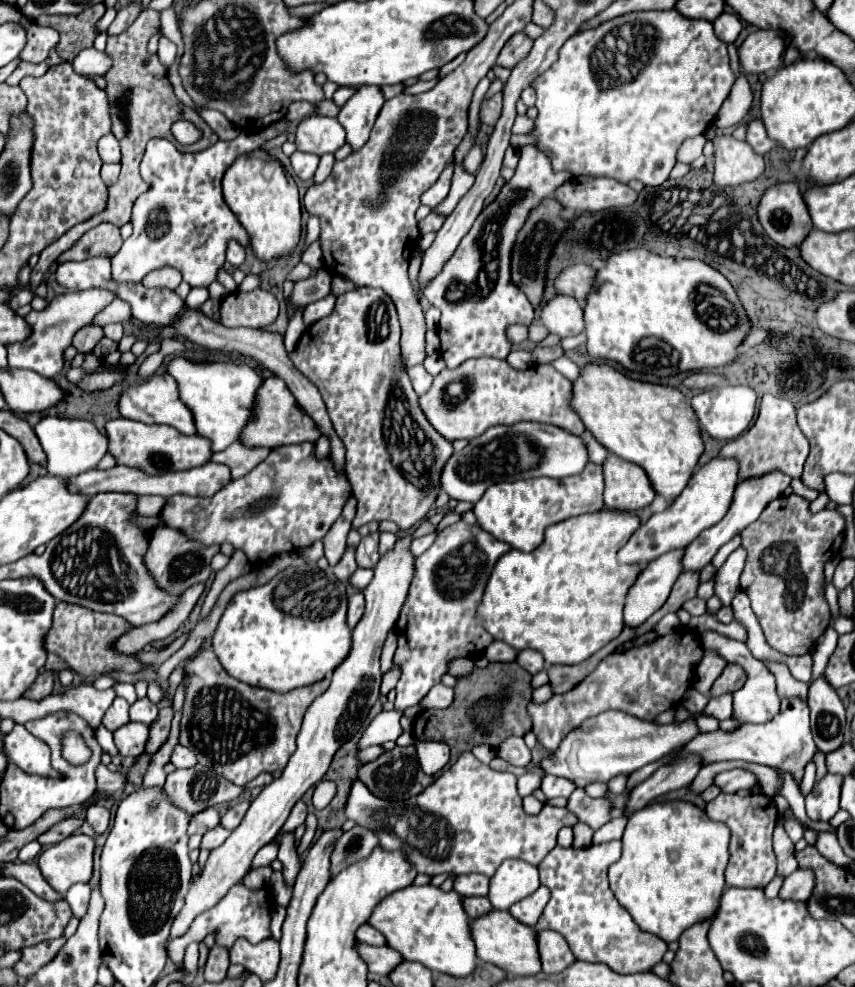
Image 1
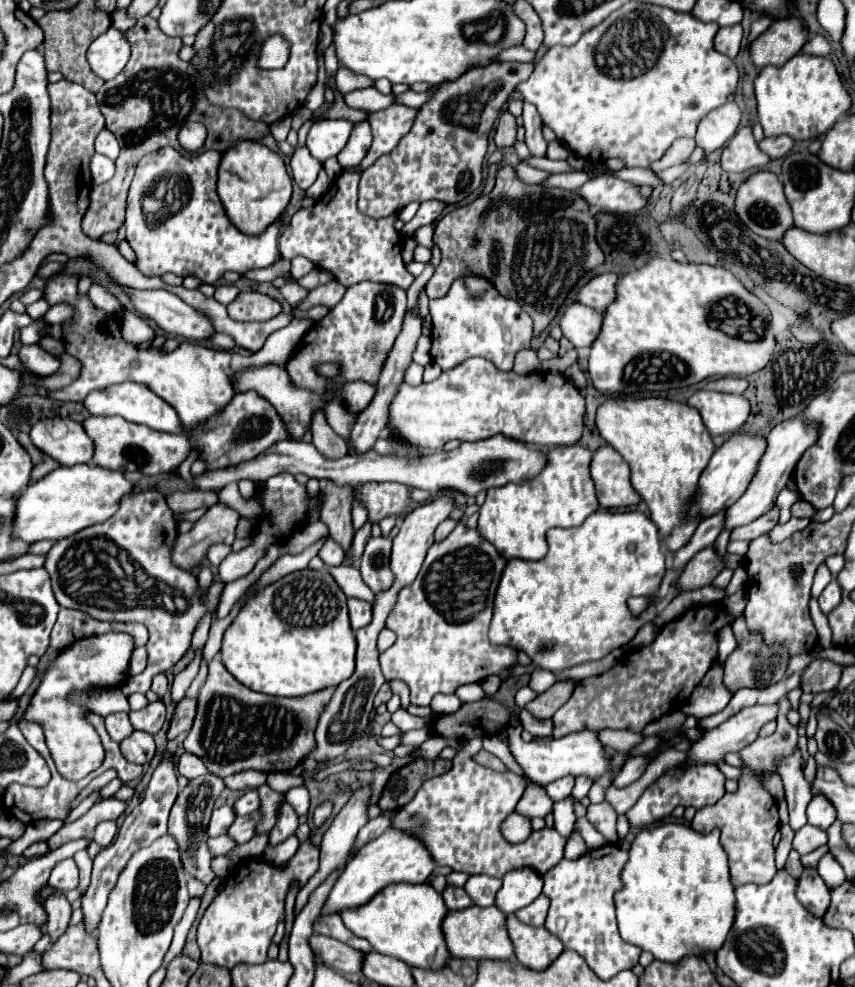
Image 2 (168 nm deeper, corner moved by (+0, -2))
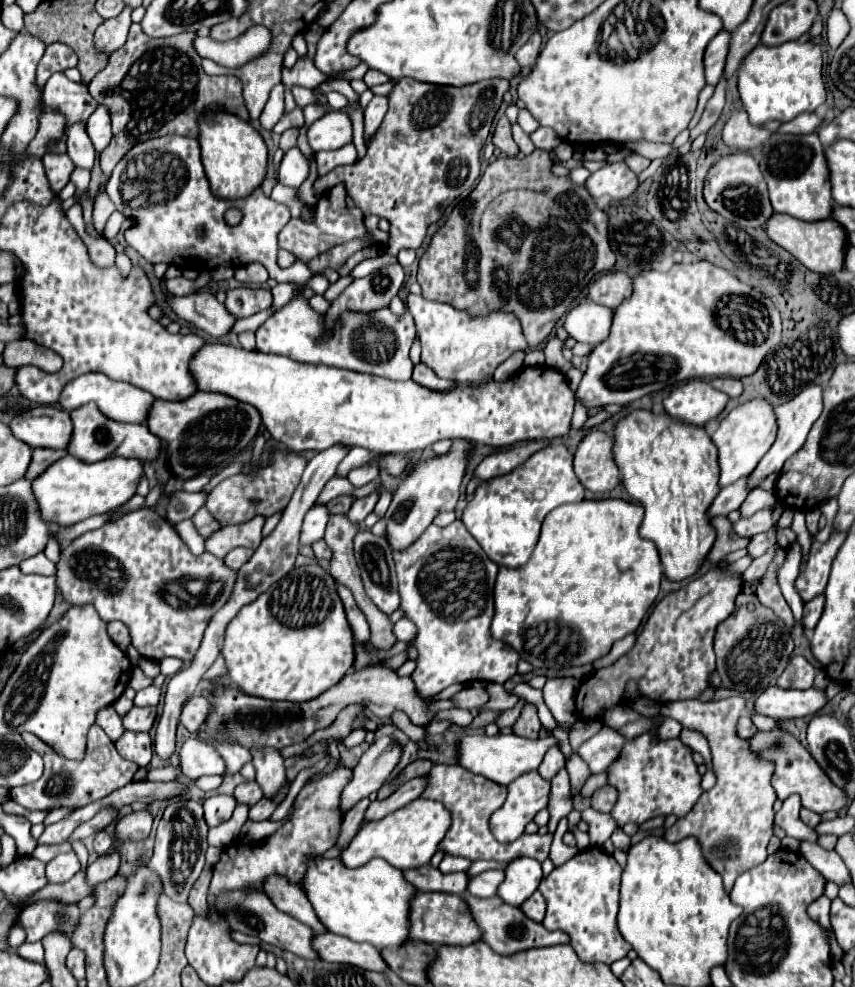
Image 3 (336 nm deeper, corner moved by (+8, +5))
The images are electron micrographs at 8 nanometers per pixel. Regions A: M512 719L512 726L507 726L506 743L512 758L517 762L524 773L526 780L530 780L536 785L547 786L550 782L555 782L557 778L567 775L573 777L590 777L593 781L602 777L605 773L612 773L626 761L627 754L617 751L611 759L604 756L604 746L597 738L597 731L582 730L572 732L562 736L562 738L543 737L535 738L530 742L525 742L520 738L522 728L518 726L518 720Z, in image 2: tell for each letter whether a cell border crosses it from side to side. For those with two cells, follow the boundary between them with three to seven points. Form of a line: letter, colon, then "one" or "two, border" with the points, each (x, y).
A: one

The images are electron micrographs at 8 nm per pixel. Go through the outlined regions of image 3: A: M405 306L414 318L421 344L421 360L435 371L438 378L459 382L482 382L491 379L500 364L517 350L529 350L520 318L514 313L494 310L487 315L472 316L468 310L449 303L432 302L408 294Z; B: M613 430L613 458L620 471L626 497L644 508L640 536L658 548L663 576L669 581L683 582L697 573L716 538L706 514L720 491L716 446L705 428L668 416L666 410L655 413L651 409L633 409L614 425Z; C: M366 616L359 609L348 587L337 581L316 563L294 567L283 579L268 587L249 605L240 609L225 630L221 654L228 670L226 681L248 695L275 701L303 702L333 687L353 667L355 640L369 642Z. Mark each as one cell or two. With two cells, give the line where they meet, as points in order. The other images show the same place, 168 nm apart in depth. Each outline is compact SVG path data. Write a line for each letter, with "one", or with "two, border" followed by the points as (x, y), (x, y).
A: one
B: one
C: two, border (337, 584), (336, 592), (342, 603), (352, 636), (355, 639)

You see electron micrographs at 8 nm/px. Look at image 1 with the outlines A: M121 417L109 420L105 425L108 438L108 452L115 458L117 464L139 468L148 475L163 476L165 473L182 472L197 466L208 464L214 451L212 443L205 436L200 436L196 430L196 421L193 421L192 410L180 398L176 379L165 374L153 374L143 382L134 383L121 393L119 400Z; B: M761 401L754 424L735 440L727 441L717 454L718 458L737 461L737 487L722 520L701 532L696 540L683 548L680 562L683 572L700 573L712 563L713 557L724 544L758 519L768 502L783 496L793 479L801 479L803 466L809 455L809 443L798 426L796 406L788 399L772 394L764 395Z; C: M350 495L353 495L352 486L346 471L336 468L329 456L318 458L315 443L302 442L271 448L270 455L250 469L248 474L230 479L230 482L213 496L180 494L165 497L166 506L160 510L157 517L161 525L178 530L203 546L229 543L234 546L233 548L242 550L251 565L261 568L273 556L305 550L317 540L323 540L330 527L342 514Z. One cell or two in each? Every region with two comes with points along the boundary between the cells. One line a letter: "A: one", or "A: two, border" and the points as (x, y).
A: two, border (121, 417), (128, 417), (149, 424), (171, 425), (185, 434), (197, 433)
B: two, border (792, 479), (782, 471), (773, 470), (757, 477), (749, 477), (737, 485)
C: one

